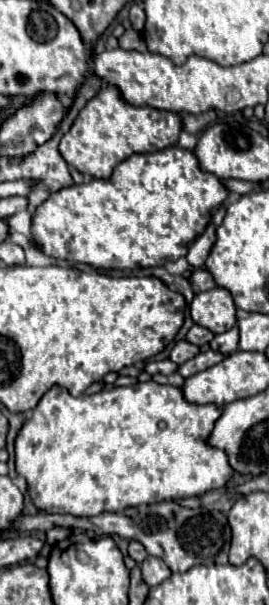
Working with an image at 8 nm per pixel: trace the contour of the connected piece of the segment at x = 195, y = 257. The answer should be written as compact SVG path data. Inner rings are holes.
M221 205L221 207L213 213L213 219L211 219L209 225L205 227L205 231L191 243L189 253L187 253L189 265L193 265L193 267L197 267L197 269L205 269L205 259L207 259L207 255L209 255L213 243L215 243L215 229L217 229L217 225L221 223L221 215L223 215L223 213L225 213L225 207Z

